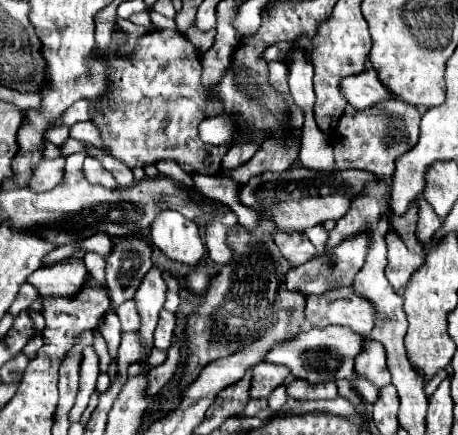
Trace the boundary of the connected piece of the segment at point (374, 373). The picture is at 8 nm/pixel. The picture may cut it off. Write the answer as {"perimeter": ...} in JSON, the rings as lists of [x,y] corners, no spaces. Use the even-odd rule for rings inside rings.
{"perimeter":[[[367,340],[363,352],[355,358],[355,374],[369,380],[379,390],[391,382],[391,374],[385,364],[385,348],[381,342]]]}

